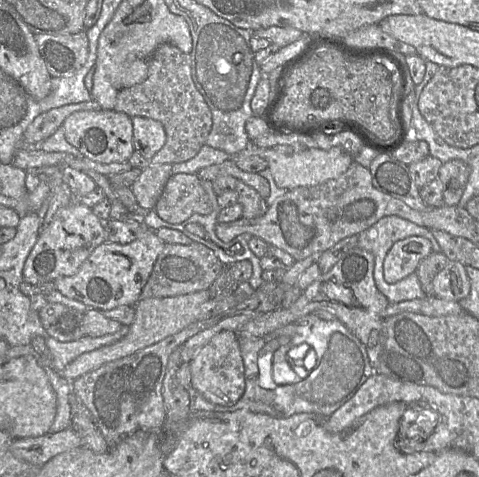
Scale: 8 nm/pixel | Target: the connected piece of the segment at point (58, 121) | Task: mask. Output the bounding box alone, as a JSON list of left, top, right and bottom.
[23,100,102,146]

